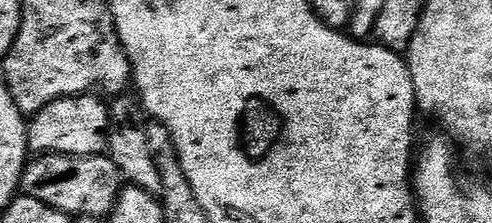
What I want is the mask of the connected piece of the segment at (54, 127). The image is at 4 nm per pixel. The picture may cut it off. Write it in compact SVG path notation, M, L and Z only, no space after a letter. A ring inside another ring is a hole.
M85 93L81 97L64 97L43 107L43 111L32 114L27 125L30 154L58 153L72 157L102 156L109 147L110 106L104 105L100 99L102 100L100 96L93 93Z

